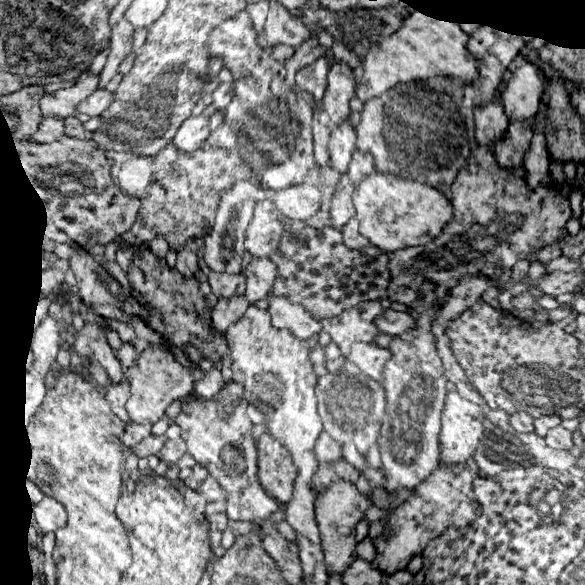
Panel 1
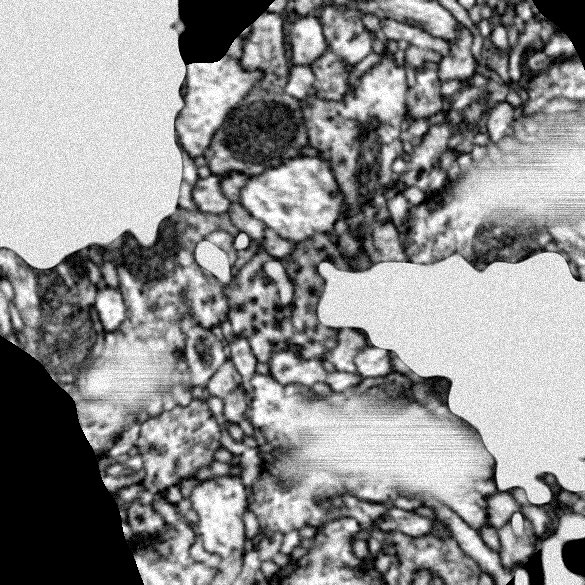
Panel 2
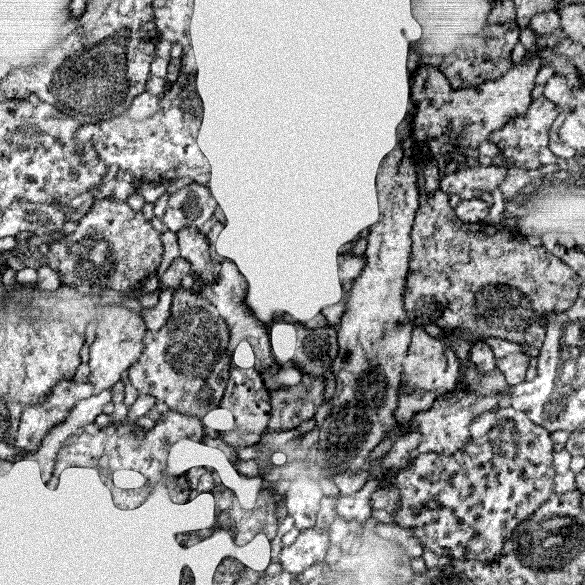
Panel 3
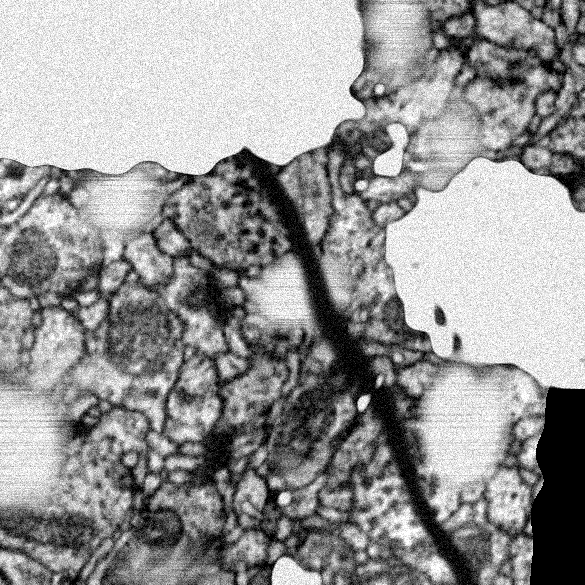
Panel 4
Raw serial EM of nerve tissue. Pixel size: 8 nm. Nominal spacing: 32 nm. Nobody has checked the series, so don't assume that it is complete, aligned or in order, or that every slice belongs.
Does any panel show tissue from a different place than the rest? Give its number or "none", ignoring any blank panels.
none

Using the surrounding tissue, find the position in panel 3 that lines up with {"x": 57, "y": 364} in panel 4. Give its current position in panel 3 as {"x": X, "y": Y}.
{"x": 118, "y": 364}

